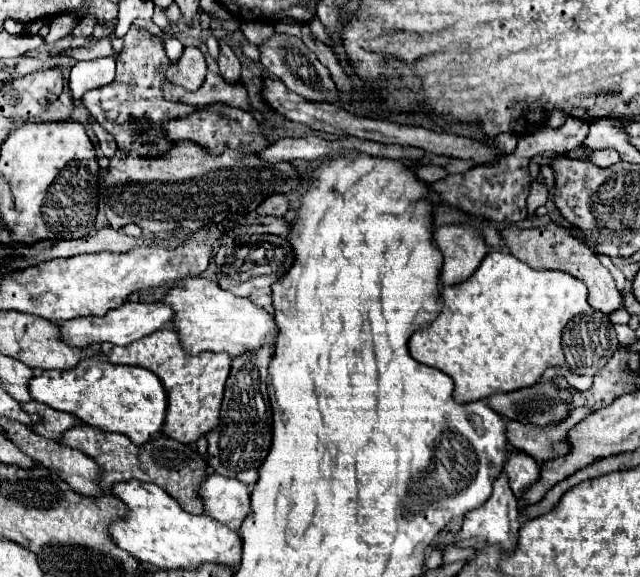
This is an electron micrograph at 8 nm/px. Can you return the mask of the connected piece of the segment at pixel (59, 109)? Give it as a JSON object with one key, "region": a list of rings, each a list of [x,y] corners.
{"region":[[[61,93],[53,103],[49,103],[47,111],[41,113],[35,121],[53,121],[53,119],[63,121],[67,117],[71,117],[71,97],[67,93]]]}

